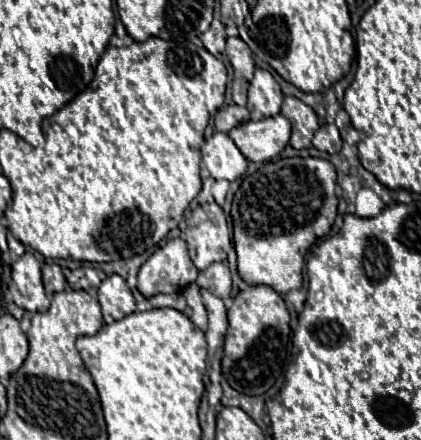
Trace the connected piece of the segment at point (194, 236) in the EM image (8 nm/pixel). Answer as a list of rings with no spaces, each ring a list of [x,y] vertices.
[[[210,202],[206,206],[200,206],[198,210],[192,210],[186,222],[190,232],[186,228],[184,236],[194,266],[202,270],[212,262],[224,262],[226,254],[232,250],[232,238],[222,208]]]

